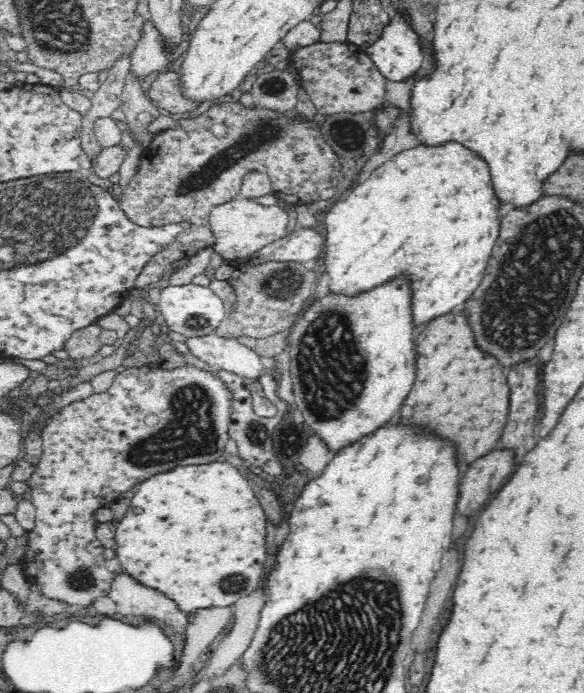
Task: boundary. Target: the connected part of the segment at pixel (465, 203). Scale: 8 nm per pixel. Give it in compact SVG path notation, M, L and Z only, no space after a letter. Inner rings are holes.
M446 144L446 148L438 148L438 152L430 152L430 148L422 146L422 148L412 148L412 150L406 150L398 156L394 156L384 166L372 171L366 182L352 188L344 200L335 200L330 203L330 212L324 216L324 224L326 224L326 240L323 242L322 252L324 258L320 260L324 264L324 274L330 276L328 294L356 298L356 296L372 292L378 286L384 286L384 284L388 284L396 278L406 278L410 288L412 288L412 318L414 318L414 324L426 328L436 318L440 318L444 314L450 314L460 304L464 304L474 294L476 286L480 284L484 268L487 266L486 262L488 262L492 246L494 246L494 240L498 236L498 208L494 208L490 174L486 172L486 164L482 164L482 160L478 160L478 156L470 156L470 152L466 152L460 144Z

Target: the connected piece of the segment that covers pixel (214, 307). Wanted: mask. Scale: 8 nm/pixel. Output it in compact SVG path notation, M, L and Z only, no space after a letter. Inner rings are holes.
M194 283L166 286L160 292L159 307L167 326L185 337L210 334L218 323L224 320L227 312L223 300L212 290L212 287L204 288Z

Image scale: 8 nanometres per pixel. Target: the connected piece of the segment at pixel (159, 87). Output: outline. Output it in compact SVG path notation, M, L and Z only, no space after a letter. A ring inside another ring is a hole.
M172 71L162 72L150 84L150 88L148 88L147 95L150 97L150 100L158 104L158 107L165 114L180 114L194 109L179 94L177 88L175 88L175 81L176 73Z

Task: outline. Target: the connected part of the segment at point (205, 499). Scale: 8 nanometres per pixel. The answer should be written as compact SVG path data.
M214 462L214 464L206 464L206 466L186 466L186 468L182 466L182 468L170 470L170 472L162 472L162 476L154 476L154 478L142 482L136 488L138 490L134 492L132 504L130 504L128 512L124 514L124 518L118 520L120 524L116 524L116 532L114 532L115 556L118 558L122 570L130 578L134 578L136 582L140 582L140 584L144 584L148 588L164 592L184 612L196 612L196 610L210 608L210 606L232 606L234 602L238 602L244 596L250 596L258 588L258 584L262 580L262 574L264 574L264 562L266 562L266 528L264 528L266 516L264 516L264 510L262 510L254 490L250 488L246 478L234 466L230 466L228 462L224 462L224 464Z

